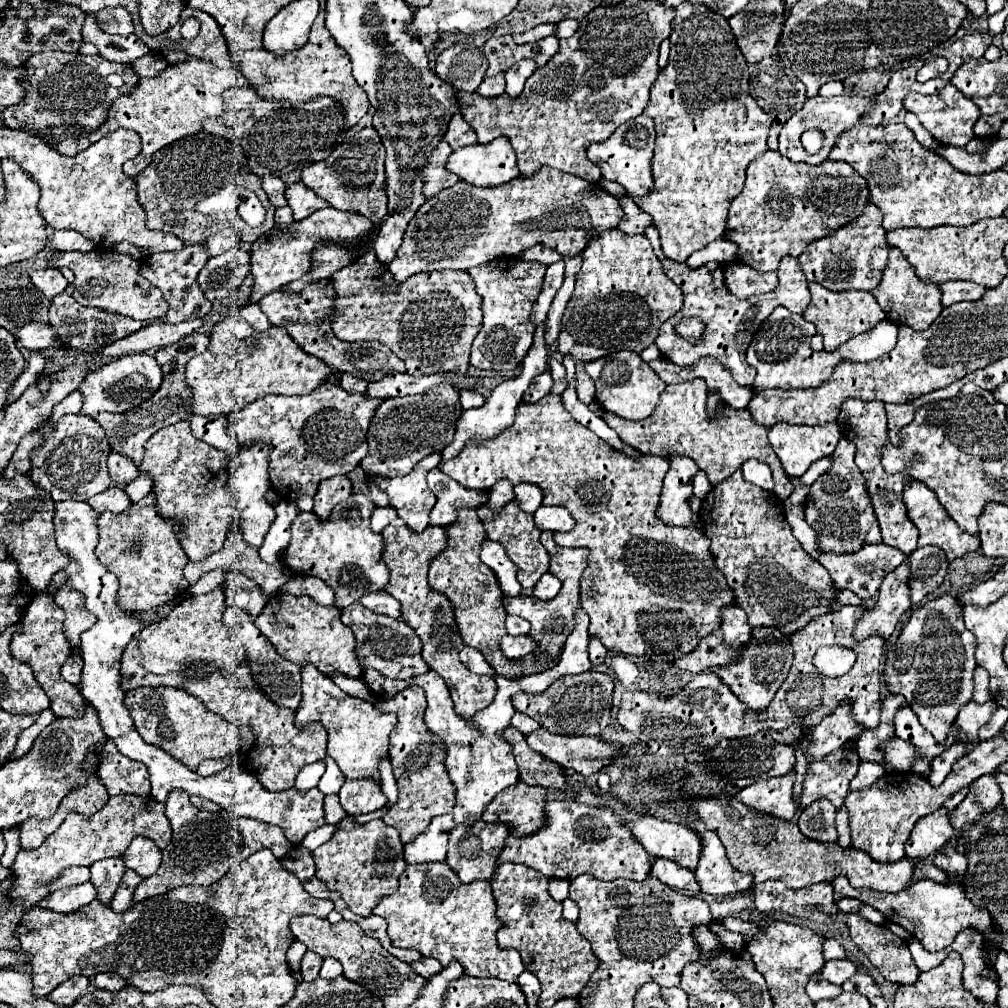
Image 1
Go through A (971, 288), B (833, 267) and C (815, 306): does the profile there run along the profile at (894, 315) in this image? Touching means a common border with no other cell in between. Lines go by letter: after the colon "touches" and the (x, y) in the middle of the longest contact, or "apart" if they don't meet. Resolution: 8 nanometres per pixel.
A: touches (940, 296)
B: touches (882, 270)
C: touches (879, 303)

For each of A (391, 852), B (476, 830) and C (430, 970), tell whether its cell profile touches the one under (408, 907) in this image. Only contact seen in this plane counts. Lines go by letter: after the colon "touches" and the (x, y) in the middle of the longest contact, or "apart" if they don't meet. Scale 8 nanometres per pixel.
A: touches (393, 891)
B: touches (460, 878)
C: touches (434, 958)

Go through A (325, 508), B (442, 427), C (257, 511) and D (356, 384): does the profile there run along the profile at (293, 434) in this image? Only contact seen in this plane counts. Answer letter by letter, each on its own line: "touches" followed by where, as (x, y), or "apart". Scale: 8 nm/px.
A: touches (322, 481)
B: touches (367, 433)
C: touches (268, 457)
D: touches (347, 391)

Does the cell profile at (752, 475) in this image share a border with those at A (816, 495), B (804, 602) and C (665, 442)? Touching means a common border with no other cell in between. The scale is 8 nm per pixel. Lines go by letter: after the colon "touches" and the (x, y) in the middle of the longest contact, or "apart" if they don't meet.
A: apart
B: touches (753, 483)
C: touches (761, 462)

